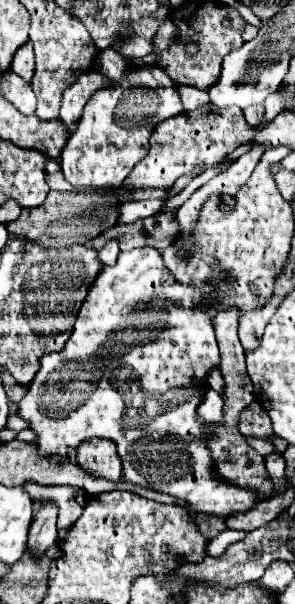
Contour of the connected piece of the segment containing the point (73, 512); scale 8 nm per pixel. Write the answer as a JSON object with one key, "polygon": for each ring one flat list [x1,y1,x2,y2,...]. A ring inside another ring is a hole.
{"polygon":[[24,486,34,502,56,502,60,506,60,518,58,518,58,530,64,530,72,526,76,518,80,518,84,506,88,500,84,498,84,490,76,486]]}

